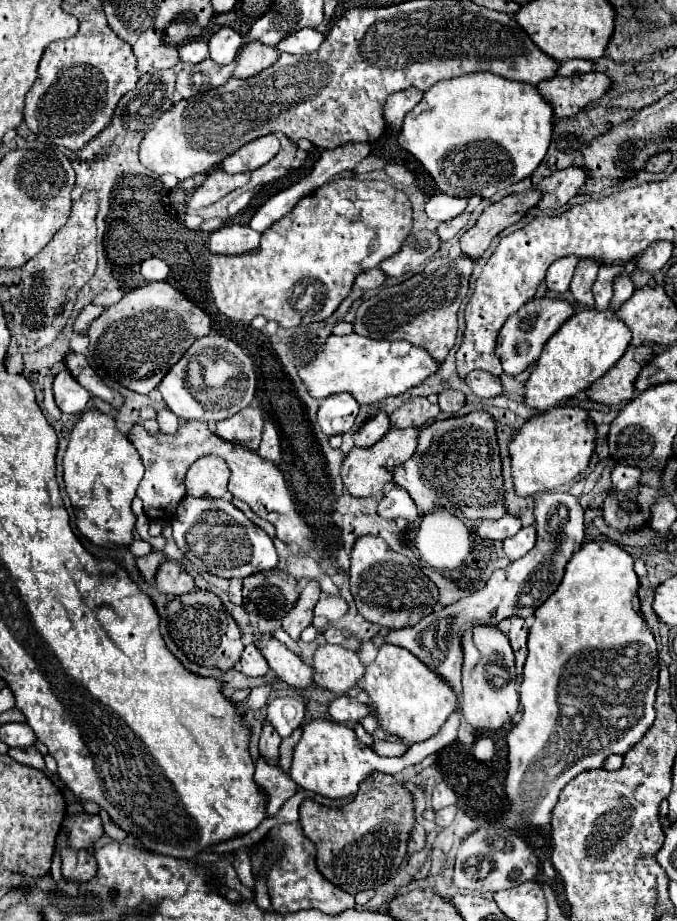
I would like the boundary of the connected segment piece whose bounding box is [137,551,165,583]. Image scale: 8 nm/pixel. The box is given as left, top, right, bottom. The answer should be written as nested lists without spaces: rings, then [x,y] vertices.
[[[151,551],[149,555],[137,559],[137,567],[139,567],[139,571],[143,573],[143,577],[145,577],[149,583],[153,583],[155,573],[157,573],[157,569],[159,569],[159,565],[161,565],[163,561],[165,561],[165,555],[163,555],[161,551]]]

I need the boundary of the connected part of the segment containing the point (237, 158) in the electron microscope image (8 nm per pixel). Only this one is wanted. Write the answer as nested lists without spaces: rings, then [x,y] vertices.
[[[275,135],[259,137],[247,145],[243,145],[233,155],[225,157],[221,169],[225,173],[251,173],[271,161],[279,151],[279,139]]]

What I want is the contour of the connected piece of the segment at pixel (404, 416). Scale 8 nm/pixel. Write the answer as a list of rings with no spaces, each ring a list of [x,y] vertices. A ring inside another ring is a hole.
[[[417,397],[411,403],[397,409],[395,413],[391,413],[389,419],[391,419],[393,427],[403,427],[405,429],[405,427],[417,427],[417,425],[421,427],[421,425],[425,425],[425,421],[429,421],[437,415],[439,415],[437,405],[429,403],[423,397]]]

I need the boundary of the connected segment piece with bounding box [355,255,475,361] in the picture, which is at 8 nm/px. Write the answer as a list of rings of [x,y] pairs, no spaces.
[[[437,257],[425,265],[425,269],[401,285],[381,289],[373,297],[365,299],[357,309],[355,333],[375,339],[399,341],[405,339],[413,345],[425,347],[437,361],[443,361],[455,345],[457,337],[457,311],[467,295],[467,283],[475,259],[471,257]]]

